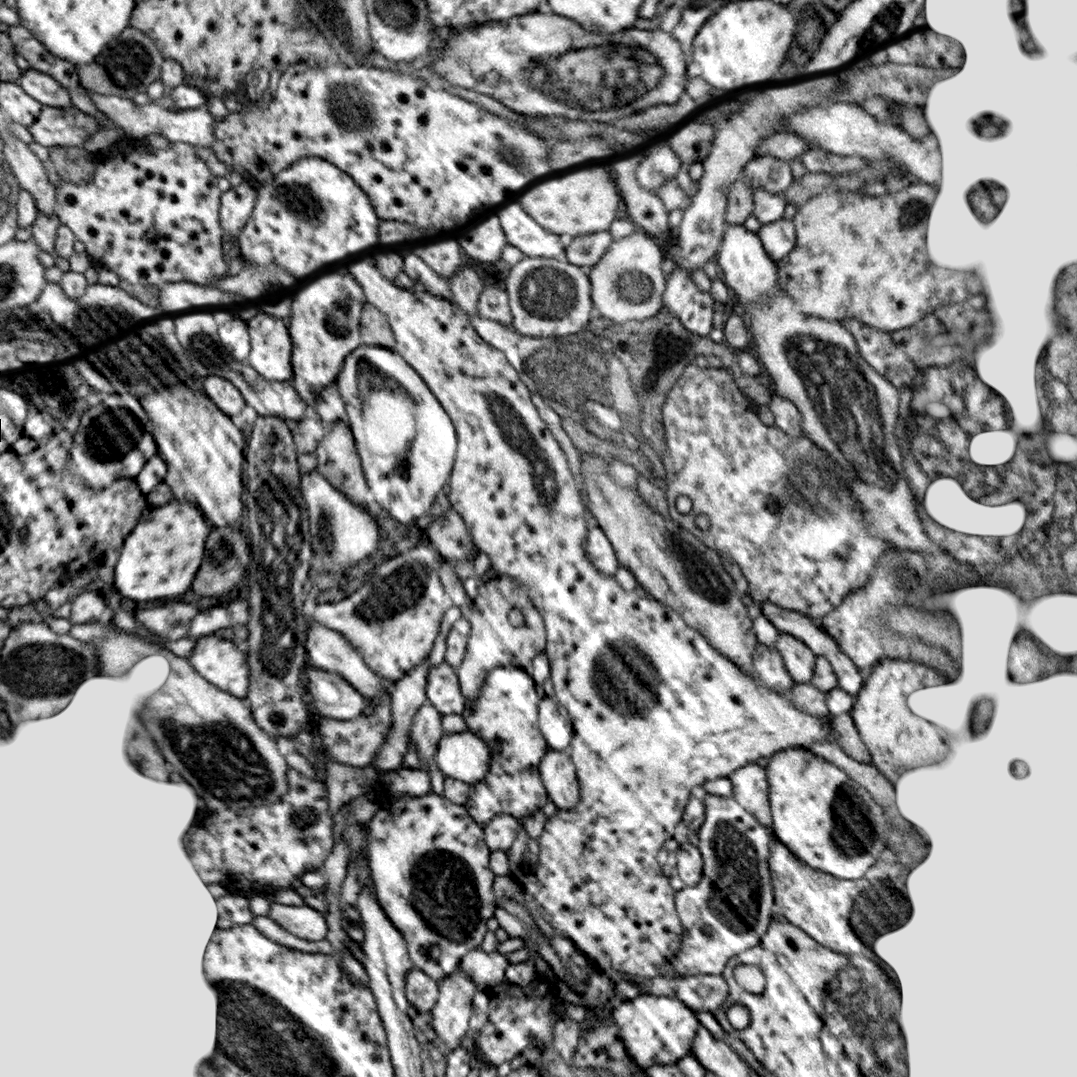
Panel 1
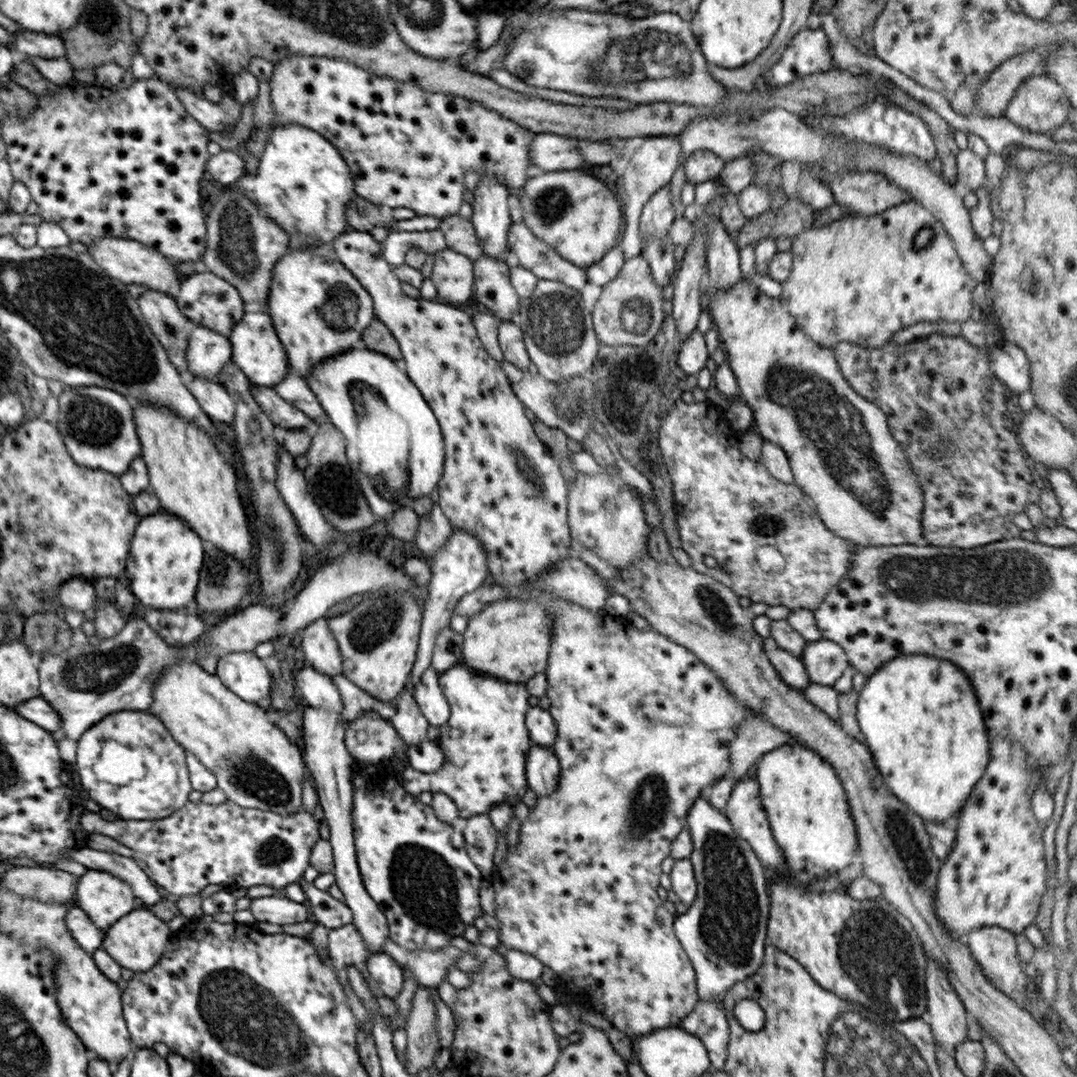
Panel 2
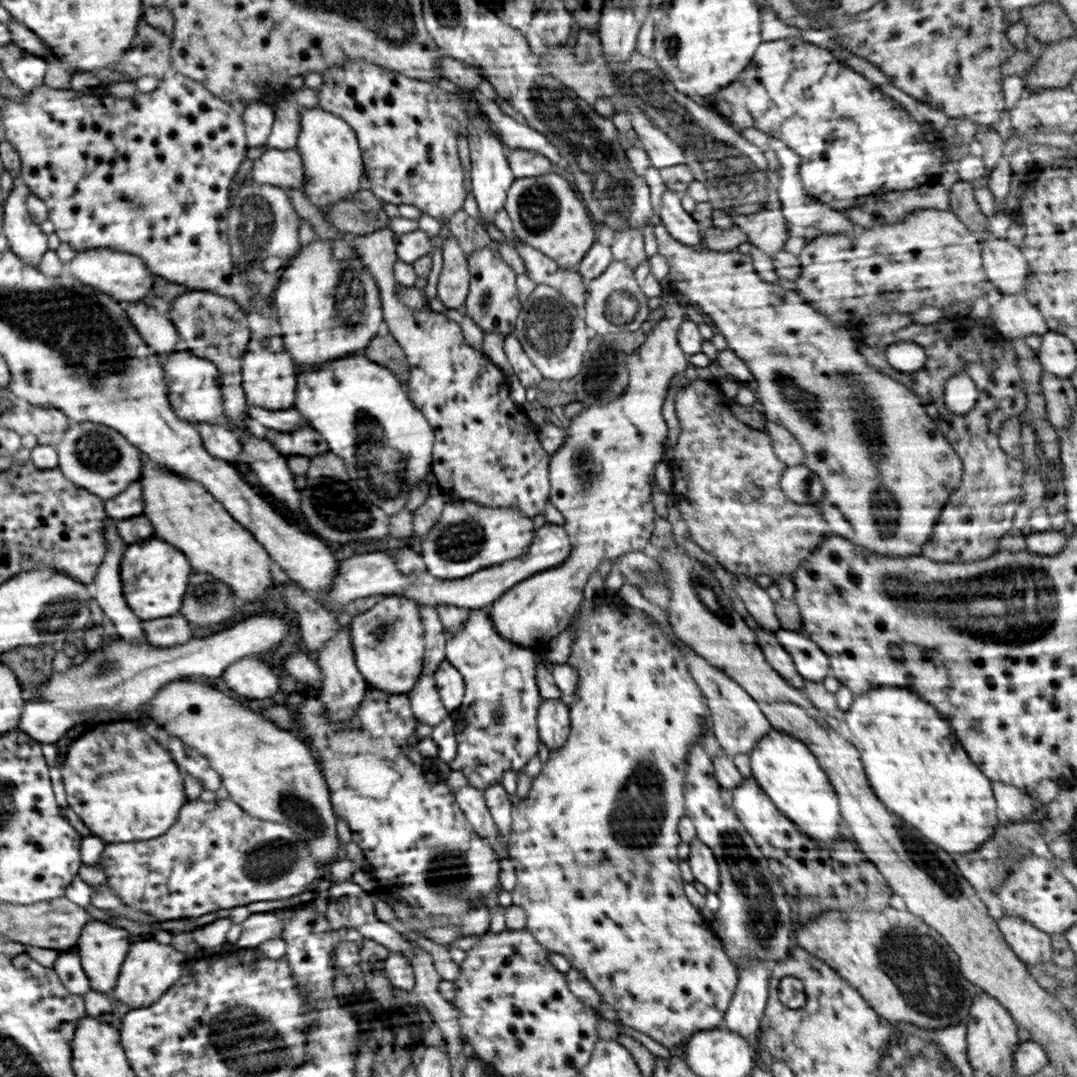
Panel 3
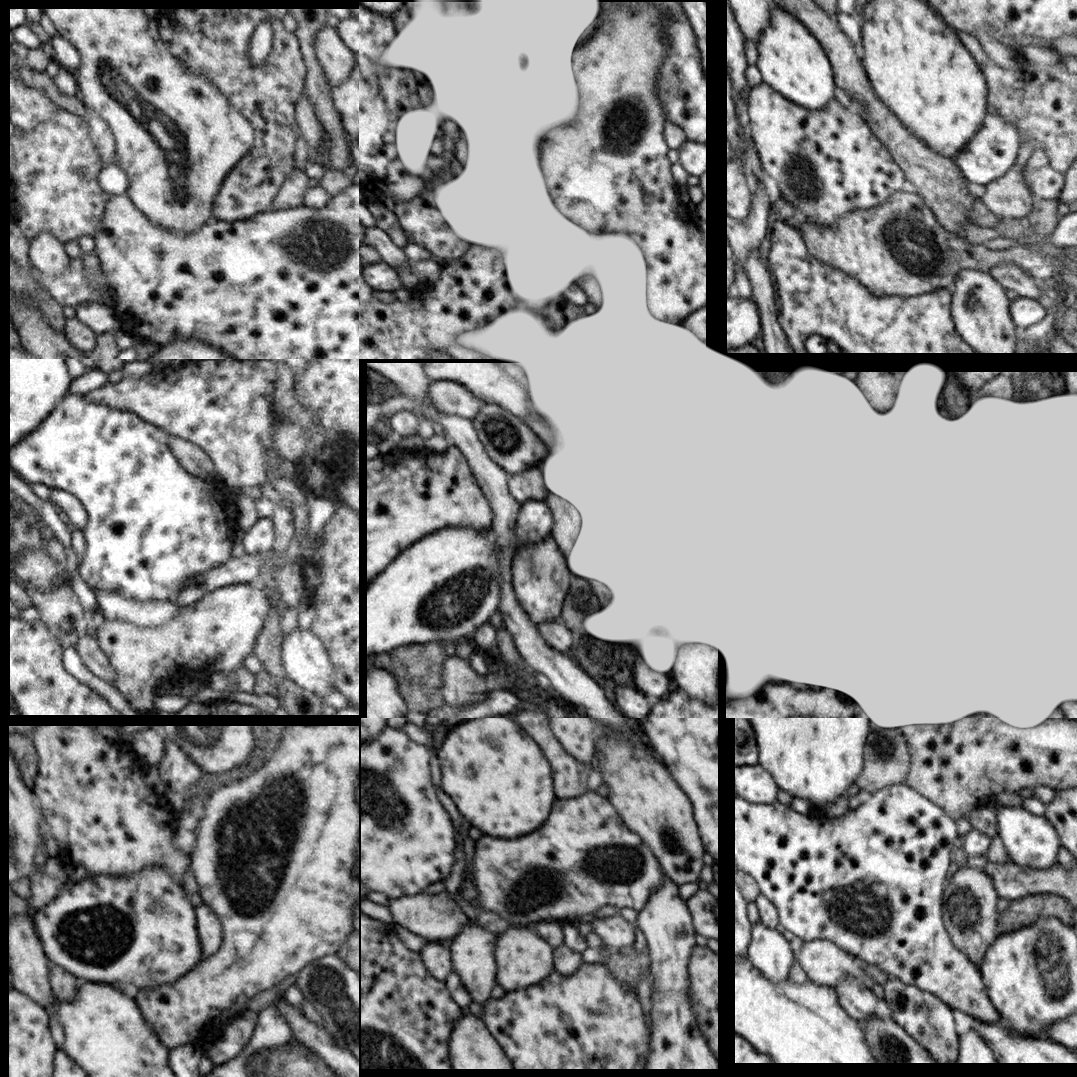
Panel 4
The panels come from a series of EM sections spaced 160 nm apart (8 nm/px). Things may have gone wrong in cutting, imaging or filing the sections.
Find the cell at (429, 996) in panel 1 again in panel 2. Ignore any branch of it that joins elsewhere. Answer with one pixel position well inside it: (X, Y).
(390, 976)

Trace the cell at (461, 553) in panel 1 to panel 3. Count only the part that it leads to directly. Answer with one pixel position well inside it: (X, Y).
(425, 518)

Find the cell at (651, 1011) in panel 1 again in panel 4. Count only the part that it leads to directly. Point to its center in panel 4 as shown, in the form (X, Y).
(733, 322)

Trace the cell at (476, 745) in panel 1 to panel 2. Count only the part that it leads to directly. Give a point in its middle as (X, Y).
(428, 758)

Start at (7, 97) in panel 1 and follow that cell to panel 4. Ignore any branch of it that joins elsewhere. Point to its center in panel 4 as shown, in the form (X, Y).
(753, 782)

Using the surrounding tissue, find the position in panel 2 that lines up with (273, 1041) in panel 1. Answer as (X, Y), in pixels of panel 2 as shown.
(268, 1024)

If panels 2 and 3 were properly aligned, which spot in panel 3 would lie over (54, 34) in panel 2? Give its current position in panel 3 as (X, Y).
(81, 41)

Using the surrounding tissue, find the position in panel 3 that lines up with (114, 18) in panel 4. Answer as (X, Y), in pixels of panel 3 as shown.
(805, 347)

